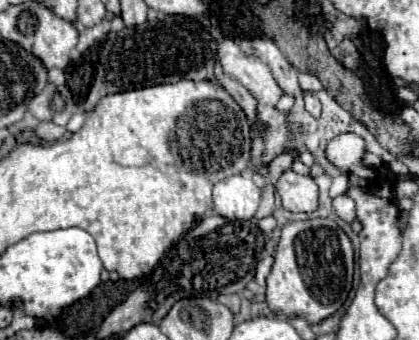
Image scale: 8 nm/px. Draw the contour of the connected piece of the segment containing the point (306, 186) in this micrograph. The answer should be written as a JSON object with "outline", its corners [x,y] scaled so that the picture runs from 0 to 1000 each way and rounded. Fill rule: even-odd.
{"outline":[[[680,503],[656,544],[671,574],[675,609],[699,626],[747,626],[761,615],[761,550],[747,521],[709,515],[704,503]]]}

